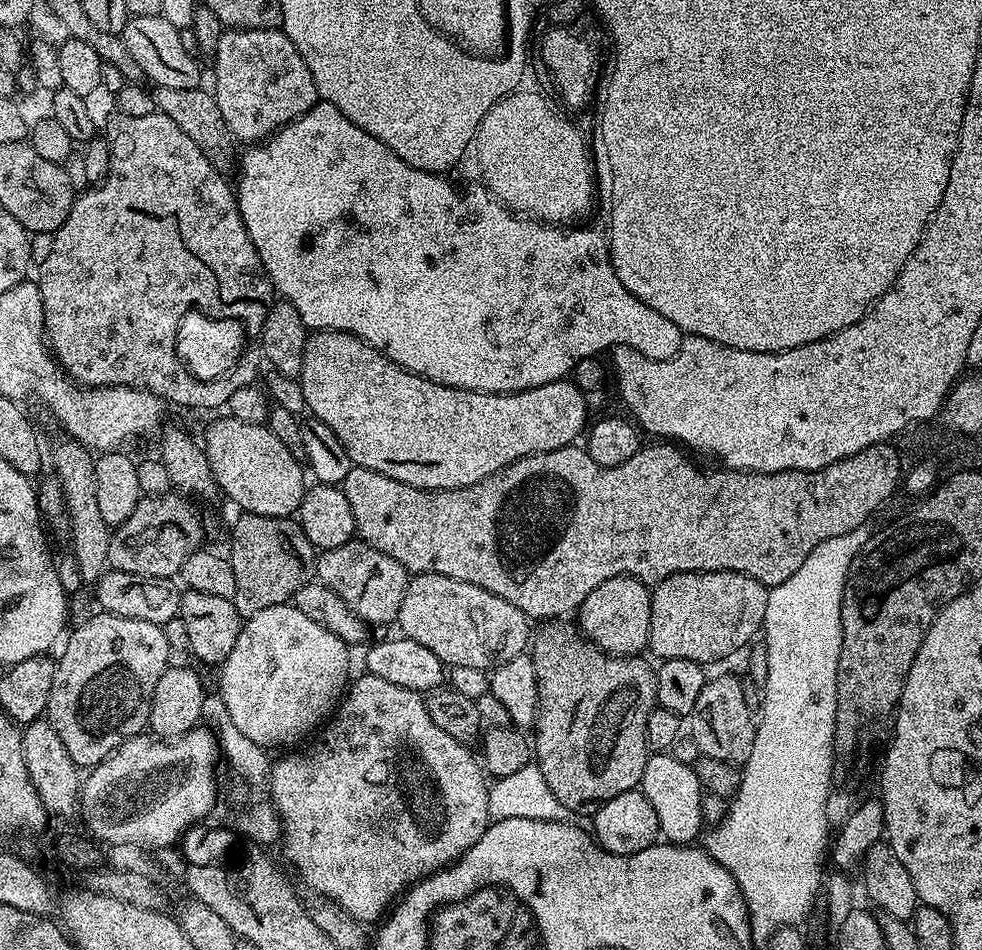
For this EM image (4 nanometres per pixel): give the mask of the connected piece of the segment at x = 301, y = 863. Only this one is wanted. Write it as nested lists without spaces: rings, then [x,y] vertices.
[[[361,674],[357,680],[355,677],[339,701],[334,715],[323,725],[323,728],[324,733],[309,748],[304,748],[301,752],[292,752],[278,762],[276,760],[266,776],[268,792],[272,795],[270,804],[283,825],[284,856],[296,867],[301,882],[310,891],[316,892],[312,894],[342,906],[342,910],[346,910],[346,914],[350,914],[355,920],[379,921],[417,880],[422,880],[433,872],[439,872],[449,864],[455,864],[466,850],[470,850],[470,846],[474,846],[474,842],[478,842],[478,838],[482,838],[490,823],[488,818],[490,784],[481,761],[477,757],[476,760],[472,757],[473,749],[467,744],[455,741],[450,734],[440,730],[430,720],[425,697],[419,692],[411,692],[408,688],[394,686],[394,682],[386,682],[386,678],[367,674]]]

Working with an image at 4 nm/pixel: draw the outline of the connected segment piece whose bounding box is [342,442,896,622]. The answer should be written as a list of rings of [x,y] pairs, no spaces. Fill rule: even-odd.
[[[652,443],[656,444],[650,445],[649,448],[641,446],[632,458],[622,462],[621,465],[609,468],[594,462],[584,446],[569,446],[549,452],[539,452],[533,456],[523,456],[521,460],[516,460],[510,466],[498,470],[493,476],[482,478],[482,482],[474,482],[474,486],[445,492],[431,492],[425,488],[406,486],[394,478],[386,478],[386,474],[378,474],[369,468],[355,466],[349,470],[342,487],[346,494],[346,502],[350,502],[350,511],[354,513],[356,536],[365,544],[374,546],[374,550],[382,550],[382,554],[394,557],[408,573],[437,572],[458,582],[470,582],[474,586],[482,586],[482,590],[490,590],[490,594],[498,594],[498,598],[506,598],[510,606],[518,606],[518,610],[522,610],[524,615],[533,621],[547,622],[567,617],[569,615],[567,612],[575,613],[586,598],[586,594],[590,594],[590,590],[598,590],[602,582],[619,576],[632,576],[635,580],[641,580],[643,584],[655,586],[668,576],[673,576],[675,572],[737,572],[746,574],[771,589],[780,584],[776,581],[778,574],[774,572],[776,548],[778,544],[780,550],[786,548],[790,532],[794,530],[792,528],[794,520],[788,518],[790,514],[820,510],[820,506],[806,506],[806,504],[824,500],[828,502],[828,514],[836,516],[836,530],[844,530],[845,533],[848,528],[860,524],[860,520],[864,520],[864,516],[868,516],[868,512],[872,512],[872,508],[880,504],[884,492],[888,492],[888,488],[892,488],[892,480],[896,480],[896,456],[892,456],[888,448],[872,448],[872,452],[860,452],[860,456],[839,460],[836,468],[828,468],[828,472],[820,472],[820,476],[796,476],[796,470],[774,474],[731,470],[700,473],[683,456],[685,453],[675,443]]]

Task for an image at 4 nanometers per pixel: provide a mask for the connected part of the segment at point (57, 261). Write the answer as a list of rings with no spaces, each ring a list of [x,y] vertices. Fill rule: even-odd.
[[[155,110],[142,117],[128,117],[116,114],[116,117],[108,124],[106,139],[110,146],[110,166],[108,174],[99,181],[89,192],[84,192],[73,199],[70,206],[70,214],[66,214],[66,222],[58,231],[51,233],[53,245],[50,246],[50,254],[39,265],[40,293],[42,294],[42,310],[44,311],[44,335],[48,341],[48,347],[56,363],[67,372],[70,379],[77,385],[86,388],[109,388],[110,386],[126,386],[146,390],[157,396],[162,392],[162,380],[160,380],[160,366],[158,366],[158,348],[162,354],[162,340],[172,340],[172,332],[178,332],[178,338],[182,346],[196,354],[204,356],[204,364],[194,364],[194,374],[198,376],[200,384],[208,384],[220,378],[218,368],[228,370],[228,366],[234,362],[234,358],[242,352],[242,348],[252,342],[254,348],[261,348],[260,335],[262,326],[266,322],[266,314],[272,309],[274,303],[274,289],[266,270],[262,266],[262,258],[258,258],[258,250],[254,250],[254,242],[250,242],[250,234],[246,234],[246,226],[242,222],[240,207],[236,201],[236,194],[231,183],[227,184],[225,173],[220,172],[206,154],[194,144],[193,139],[182,130],[172,118]],[[164,308],[164,312],[158,316],[156,322],[156,310]]]

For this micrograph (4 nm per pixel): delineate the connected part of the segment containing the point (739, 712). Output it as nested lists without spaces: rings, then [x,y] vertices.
[[[732,676],[707,679],[698,694],[695,709],[688,718],[689,733],[695,740],[701,755],[742,766],[748,760],[756,737],[754,716],[741,684]]]

